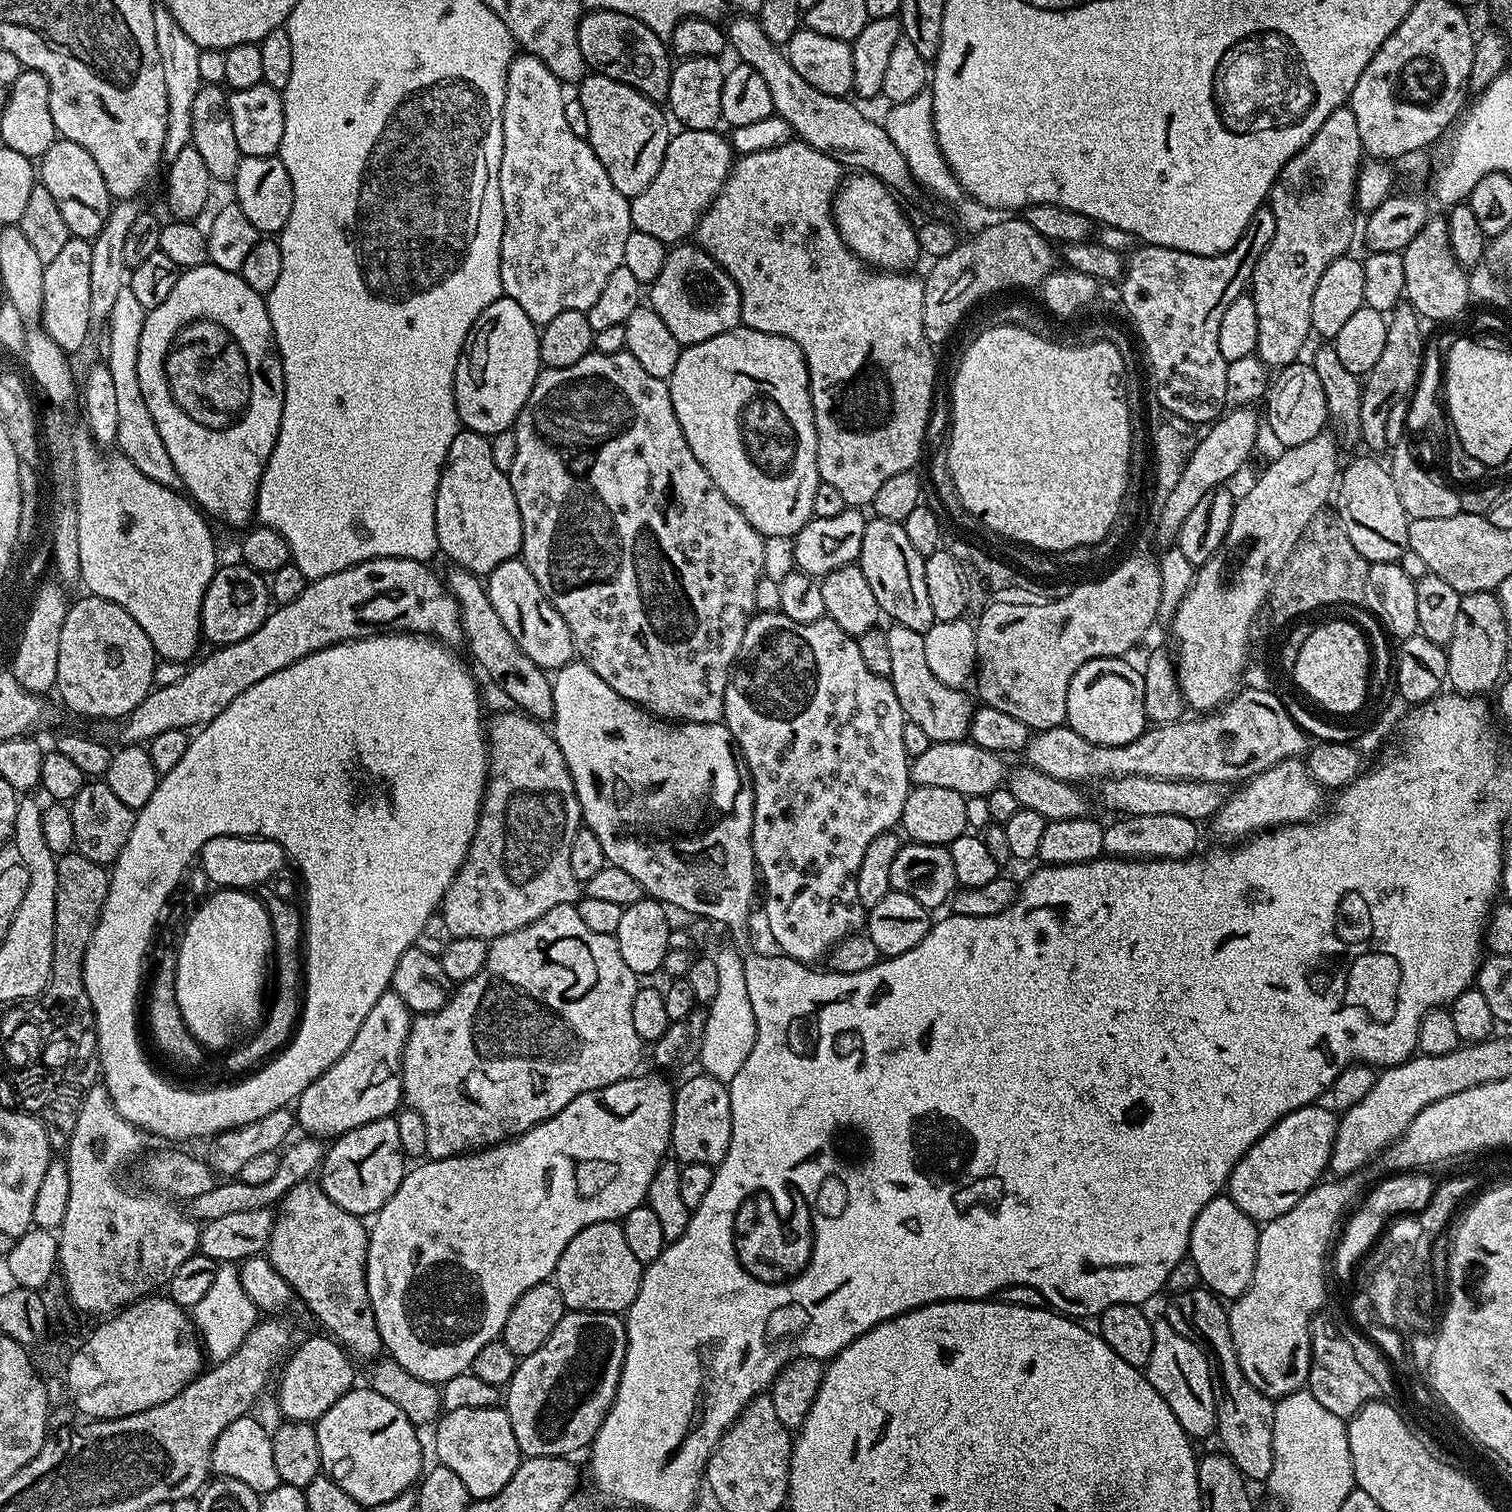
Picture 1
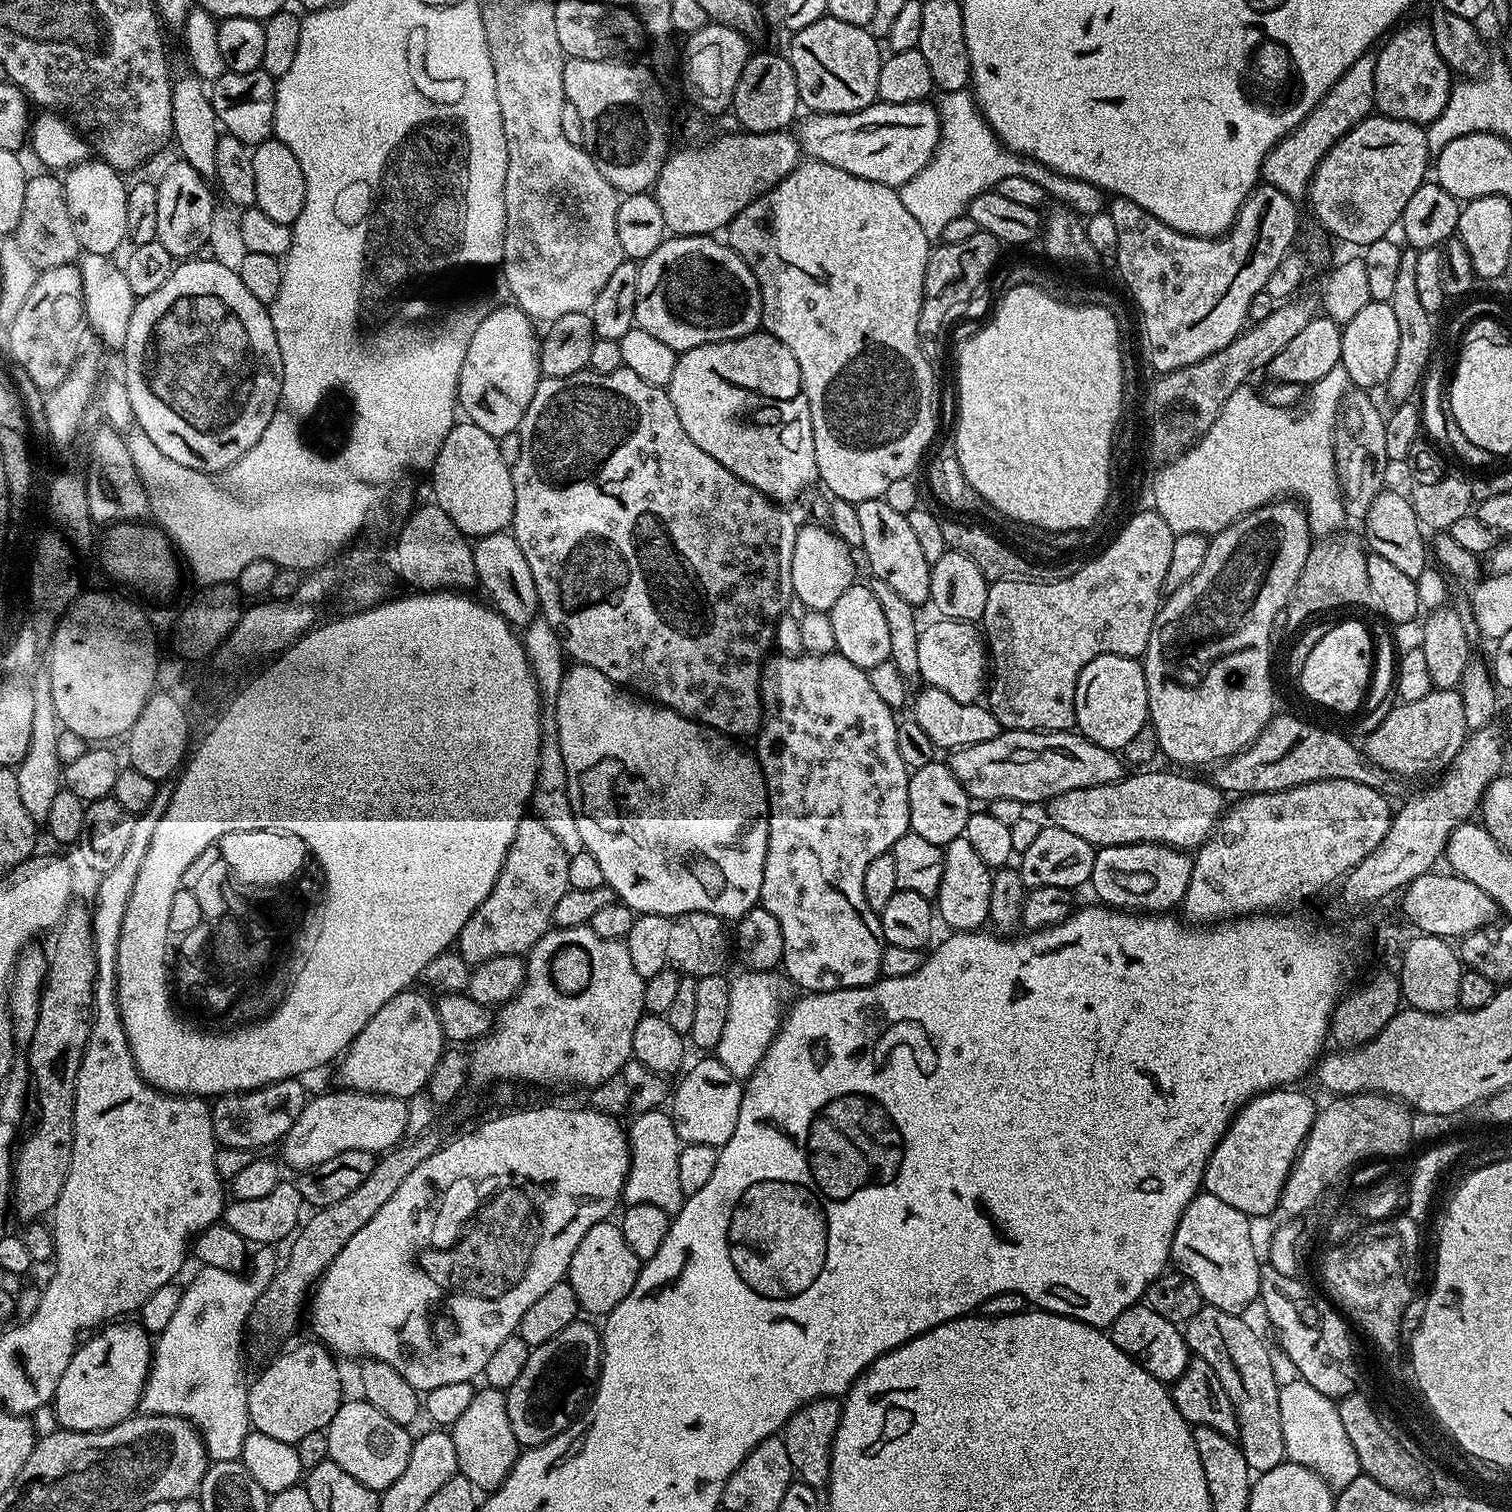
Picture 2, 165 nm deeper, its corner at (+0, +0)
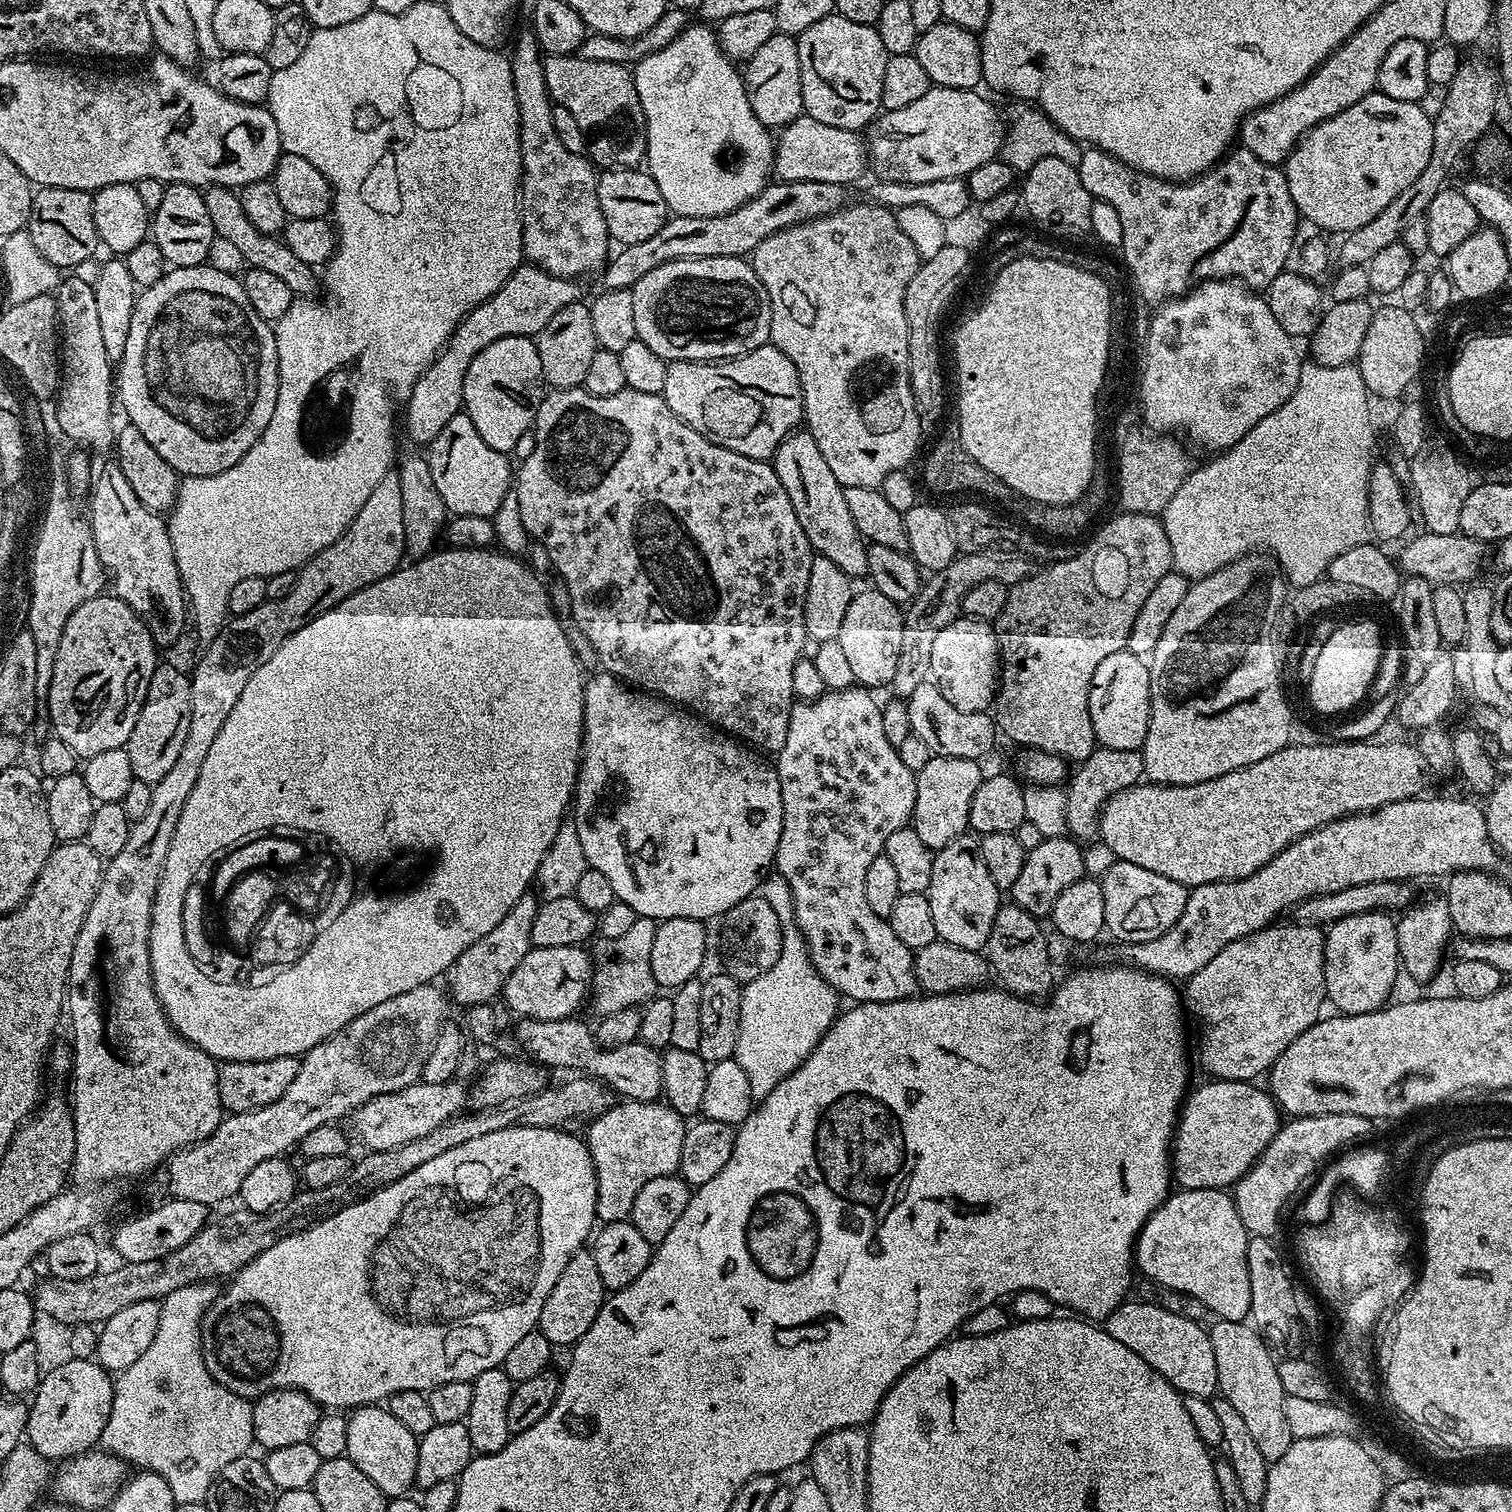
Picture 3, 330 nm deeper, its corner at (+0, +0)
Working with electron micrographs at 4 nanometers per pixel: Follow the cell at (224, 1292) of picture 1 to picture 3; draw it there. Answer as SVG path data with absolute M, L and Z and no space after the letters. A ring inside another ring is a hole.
M212 1282L182 1286L182 1290L174 1290L174 1294L160 1301L158 1334L154 1334L150 1346L138 1357L138 1362L115 1377L110 1418L106 1422L106 1430L102 1430L100 1435L103 1451L111 1452L129 1465L137 1464L137 1469L157 1472L170 1486L177 1504L207 1501L214 1478L225 1466L230 1466L230 1462L249 1455L251 1448L248 1447L254 1444L253 1401L219 1384L210 1370L206 1370L200 1349L200 1323L208 1313L208 1307L216 1301L216 1287Z

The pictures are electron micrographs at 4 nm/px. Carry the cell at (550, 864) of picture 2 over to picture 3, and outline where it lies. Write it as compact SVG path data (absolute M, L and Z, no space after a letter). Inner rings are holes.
M529 894L518 898L510 914L506 914L506 918L502 918L502 922L498 922L498 926L494 926L490 934L484 934L482 938L478 938L478 942L466 946L466 950L458 954L450 969L450 977L452 976L450 996L455 1003L457 1000L458 1003L464 1004L463 1006L491 1005L494 1001L492 999L495 996L497 999L503 993L506 980L510 978L510 974L514 974L518 962L522 962L522 958L526 958L526 954L533 947L534 916L540 906L541 901L535 895Z

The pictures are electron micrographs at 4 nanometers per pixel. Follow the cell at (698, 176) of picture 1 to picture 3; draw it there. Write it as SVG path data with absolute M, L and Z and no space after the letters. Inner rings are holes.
M802 114L779 129L774 140L774 172L780 180L834 182L851 186L866 172L866 144L860 132L826 126L818 118Z

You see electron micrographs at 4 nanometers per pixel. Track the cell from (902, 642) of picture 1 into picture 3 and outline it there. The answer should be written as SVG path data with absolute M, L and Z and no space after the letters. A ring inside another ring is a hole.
M806 430L790 433L778 446L774 467L778 482L782 482L794 505L794 514L798 514L798 522L802 522L802 530L806 530L806 538L812 543L813 553L830 558L850 578L867 577L868 544L858 526L854 526L854 517L846 506L845 487L834 478L826 458L822 458L822 450L818 450L818 442Z

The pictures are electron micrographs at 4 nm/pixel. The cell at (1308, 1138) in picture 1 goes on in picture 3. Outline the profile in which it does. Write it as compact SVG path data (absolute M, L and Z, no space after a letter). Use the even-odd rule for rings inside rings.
M1218 1080L1204 1084L1196 1093L1185 1099L1172 1141L1172 1171L1181 1189L1219 1188L1231 1189L1252 1169L1256 1159L1264 1153L1268 1143L1282 1123L1282 1113L1276 1107L1271 1092L1247 1080Z

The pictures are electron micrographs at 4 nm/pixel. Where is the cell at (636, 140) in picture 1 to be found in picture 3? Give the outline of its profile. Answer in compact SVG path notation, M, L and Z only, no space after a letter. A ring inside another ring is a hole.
M577 54L571 56L543 57L544 77L548 94L556 104L566 106L578 126L582 126L582 134L588 139L589 160L597 169L640 168L648 155L648 135L646 134L646 118L642 112L642 102L638 100L638 90L632 72L625 65L614 62L587 61Z

